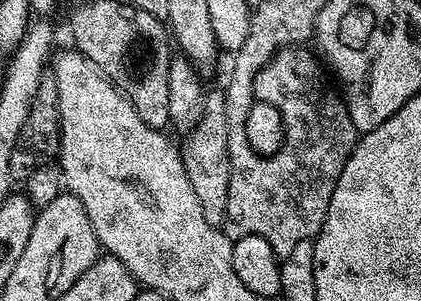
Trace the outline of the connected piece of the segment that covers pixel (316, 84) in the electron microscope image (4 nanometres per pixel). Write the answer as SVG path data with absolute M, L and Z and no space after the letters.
M311 49L307 54L300 51L282 56L282 72L284 102L278 102L277 110L283 118L283 146L274 155L268 156L268 168L236 168L236 172L230 172L230 194L226 198L227 235L239 238L258 234L270 242L278 258L290 254L298 242L312 240L320 233L330 210L330 198L334 198L334 186L338 186L338 178L342 174L342 166L346 166L346 158L350 158L360 137L350 119L343 95L321 59Z

